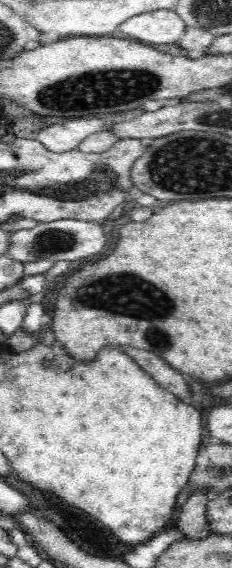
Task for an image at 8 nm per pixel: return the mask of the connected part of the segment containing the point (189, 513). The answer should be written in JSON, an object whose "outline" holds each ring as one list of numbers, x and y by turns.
{"outline":[[205,490,192,493,185,501,176,515,176,527,184,536,192,540,202,540,212,534,206,512,208,501]]}

